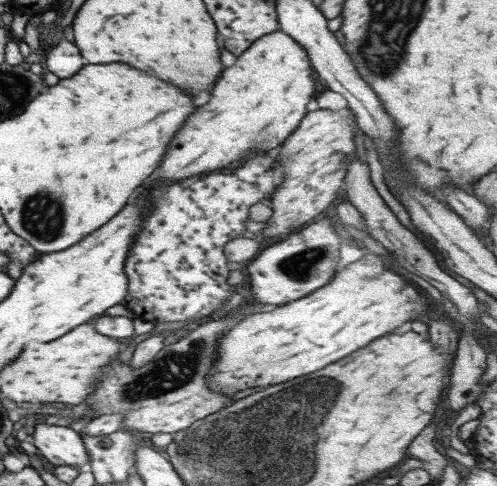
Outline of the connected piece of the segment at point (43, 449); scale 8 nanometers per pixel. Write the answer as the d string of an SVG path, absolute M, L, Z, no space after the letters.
M38 421L34 426L34 432L27 439L46 463L88 469L89 457L81 437L68 426L46 425L43 421Z

